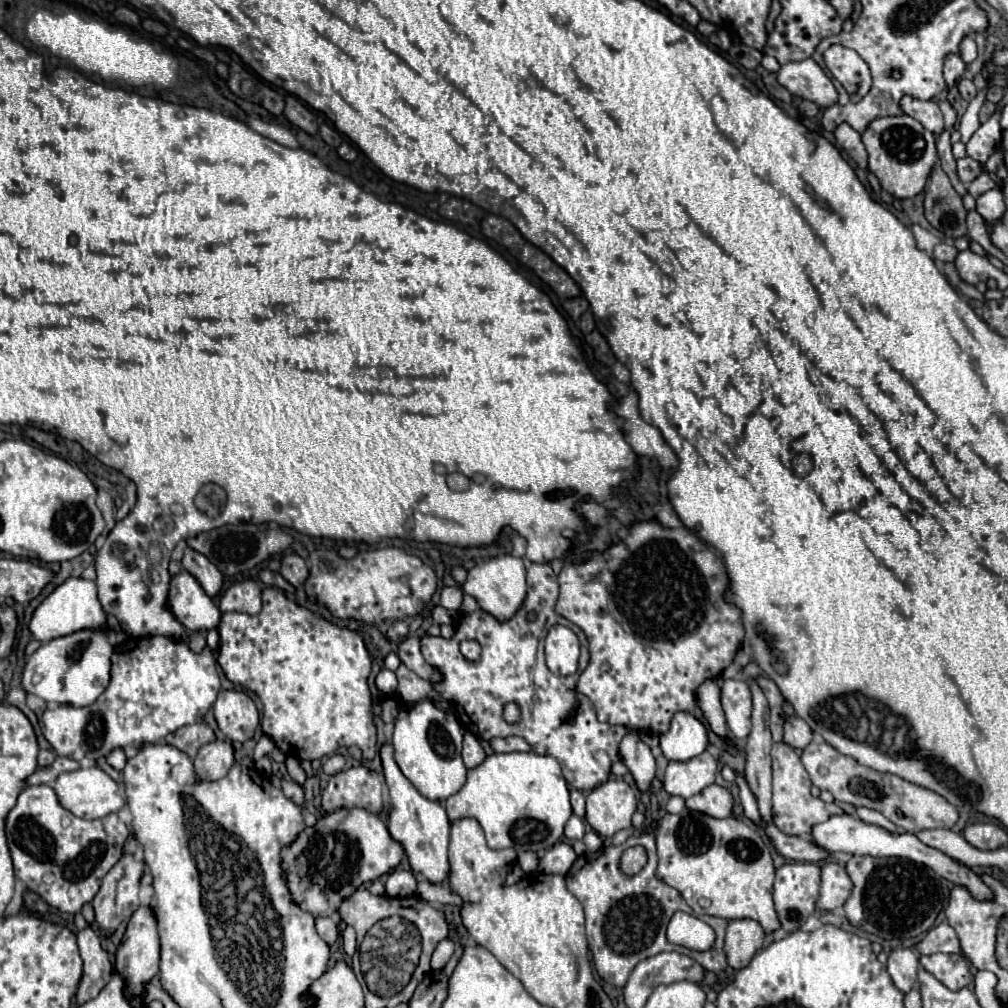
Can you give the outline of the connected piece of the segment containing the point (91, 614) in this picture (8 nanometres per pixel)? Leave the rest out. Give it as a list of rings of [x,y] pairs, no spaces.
[[[70,577],[62,585],[58,585],[34,611],[30,621],[30,631],[38,641],[50,641],[62,635],[70,635],[82,629],[102,629],[106,627],[106,613],[100,609],[100,601],[96,597],[96,583],[86,579]]]

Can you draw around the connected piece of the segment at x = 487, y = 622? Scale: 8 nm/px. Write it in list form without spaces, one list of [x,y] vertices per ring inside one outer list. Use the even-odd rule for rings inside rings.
[[[526,563],[526,571],[528,571],[528,597],[522,605],[522,609],[506,623],[498,623],[490,613],[476,609],[470,615],[464,615],[460,619],[460,623],[456,625],[456,633],[450,641],[446,641],[444,637],[422,637],[422,655],[426,659],[428,665],[432,665],[438,673],[440,673],[440,681],[430,681],[432,689],[446,699],[450,705],[454,705],[456,717],[458,721],[464,725],[466,731],[476,733],[476,737],[490,741],[492,737],[508,737],[508,735],[518,735],[522,739],[526,739],[526,743],[532,747],[534,753],[540,755],[552,755],[558,759],[560,767],[562,767],[562,775],[566,779],[566,783],[578,791],[590,791],[596,785],[600,785],[602,781],[608,779],[610,775],[610,767],[612,763],[618,759],[618,741],[622,741],[622,737],[628,733],[626,727],[616,727],[610,723],[600,723],[596,719],[594,713],[594,705],[588,697],[582,697],[582,693],[578,693],[574,689],[576,681],[582,669],[588,665],[588,641],[582,633],[580,627],[576,627],[566,619],[562,619],[555,611],[556,599],[558,599],[558,581],[554,571],[550,569],[550,565],[540,565],[540,563]],[[528,613],[534,613],[536,619],[528,621]],[[556,624],[565,624],[571,628],[580,641],[580,656],[578,670],[574,675],[566,675],[566,677],[558,677],[554,673],[550,673],[550,669],[546,667],[545,661],[545,638],[548,630]],[[464,639],[474,639],[480,643],[482,647],[482,657],[478,663],[470,663],[462,657],[460,653],[460,643]],[[506,703],[516,703],[520,709],[520,721],[518,723],[506,723],[504,721],[504,705]]]

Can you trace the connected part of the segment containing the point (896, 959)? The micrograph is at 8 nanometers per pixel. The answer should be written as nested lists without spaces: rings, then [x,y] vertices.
[[[898,947],[894,949],[890,955],[888,955],[888,973],[894,981],[894,985],[902,991],[902,993],[908,993],[914,983],[916,983],[916,969],[918,969],[918,959],[916,959],[916,953],[912,949],[904,949],[904,947]]]

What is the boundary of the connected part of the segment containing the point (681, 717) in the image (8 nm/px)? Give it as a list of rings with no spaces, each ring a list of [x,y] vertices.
[[[676,713],[672,725],[660,735],[660,749],[668,761],[688,761],[708,745],[706,727],[692,713]]]

